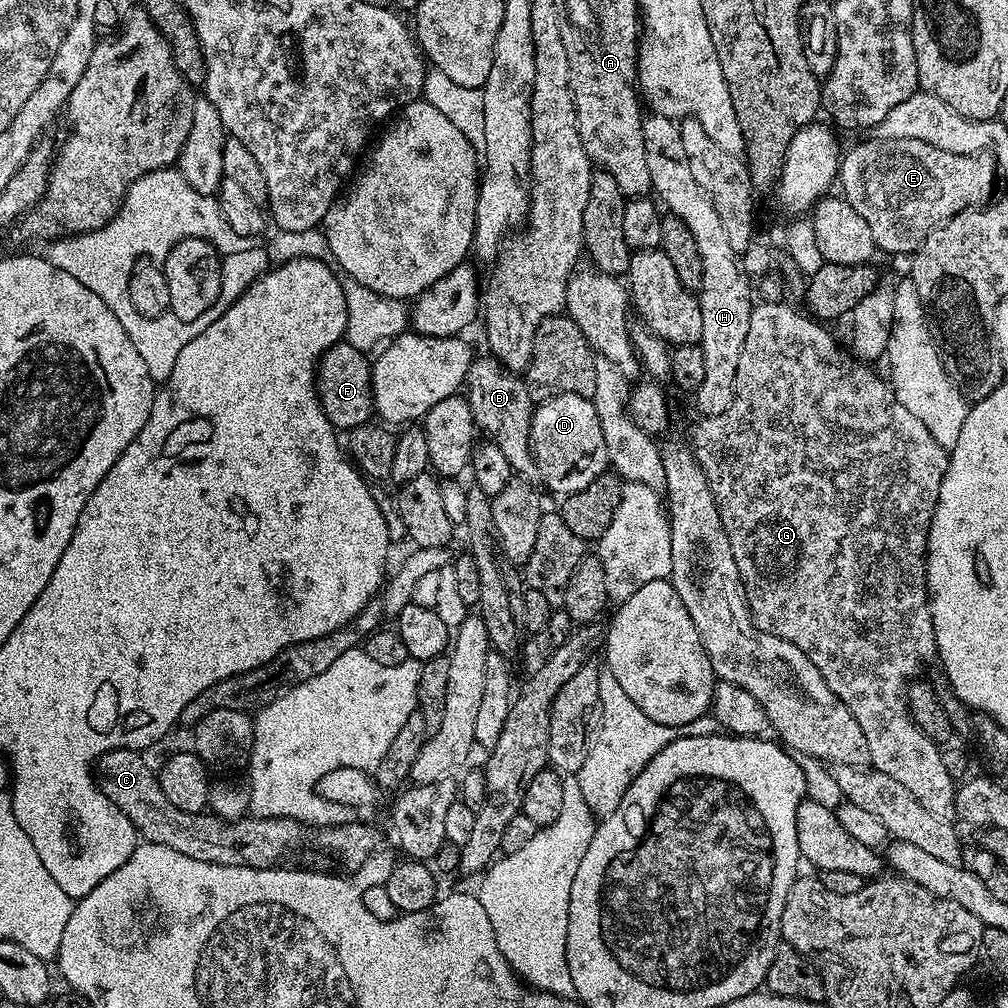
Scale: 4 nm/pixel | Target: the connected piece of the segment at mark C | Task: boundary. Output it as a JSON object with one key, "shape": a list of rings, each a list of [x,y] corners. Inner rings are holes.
{"shape":[[[115,748],[100,757],[94,765],[94,779],[102,794],[114,802],[126,818],[136,827],[137,833],[149,844],[170,846],[170,850],[178,850],[178,854],[186,854],[186,858],[198,858],[198,862],[210,862],[222,866],[246,866],[247,868],[270,868],[281,863],[283,856],[288,856],[304,840],[305,825],[296,820],[286,818],[245,818],[242,820],[222,820],[215,814],[203,812],[187,812],[178,810],[166,794],[162,794],[160,777],[143,760],[141,753],[135,748]]]}

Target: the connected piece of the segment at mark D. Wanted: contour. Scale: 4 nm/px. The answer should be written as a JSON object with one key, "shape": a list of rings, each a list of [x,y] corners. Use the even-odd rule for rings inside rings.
{"shape":[[[562,394],[555,396],[549,400],[537,403],[532,414],[532,455],[536,461],[536,471],[539,479],[544,479],[544,484],[552,492],[557,492],[560,498],[574,494],[578,490],[586,490],[586,486],[590,486],[590,482],[594,482],[594,478],[605,475],[609,471],[608,451],[606,450],[606,438],[602,438],[602,422],[598,418],[598,410],[592,405],[591,399],[578,394]]]}

